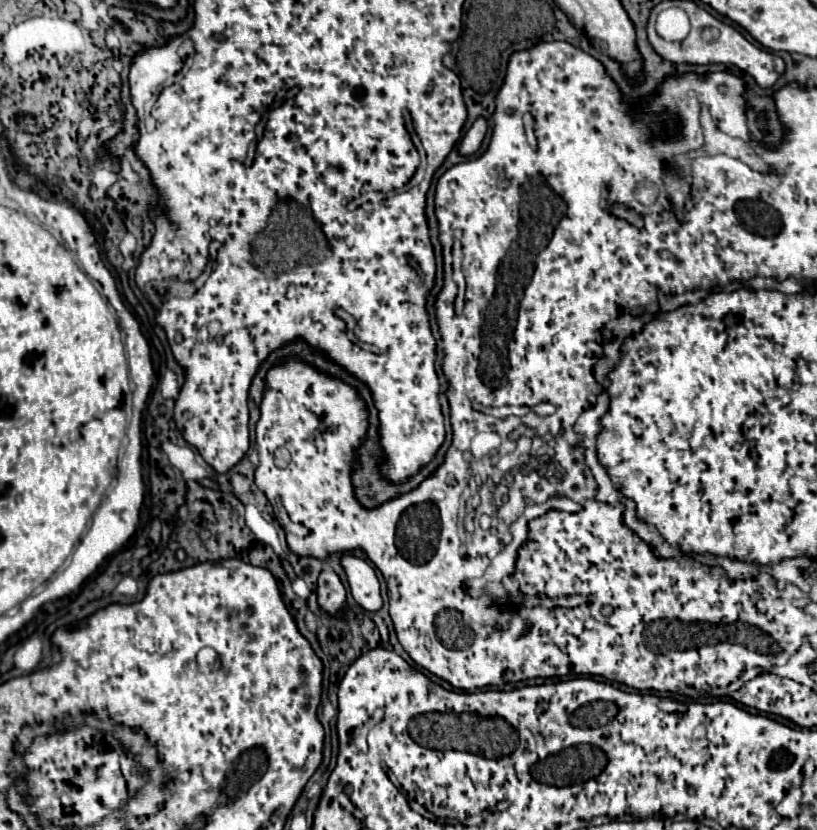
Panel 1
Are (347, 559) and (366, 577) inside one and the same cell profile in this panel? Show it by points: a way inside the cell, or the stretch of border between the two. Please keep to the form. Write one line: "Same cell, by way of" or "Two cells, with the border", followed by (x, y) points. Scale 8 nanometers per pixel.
Same cell, by way of (359, 566)

